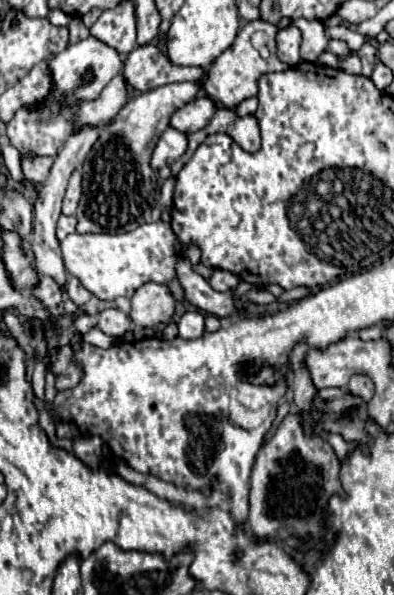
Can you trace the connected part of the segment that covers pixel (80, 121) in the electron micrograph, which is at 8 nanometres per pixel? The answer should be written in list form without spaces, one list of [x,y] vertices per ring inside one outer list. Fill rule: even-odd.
[[[119,73],[109,81],[109,85],[101,91],[97,99],[79,103],[73,121],[73,131],[77,131],[79,127],[105,127],[113,123],[125,103],[127,103],[127,83],[125,77]]]

